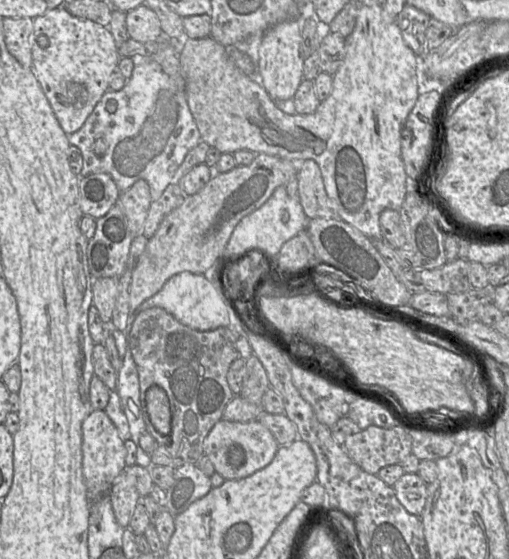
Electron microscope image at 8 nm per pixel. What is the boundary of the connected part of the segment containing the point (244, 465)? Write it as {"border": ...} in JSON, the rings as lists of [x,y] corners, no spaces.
{"border":[[[221,418],[204,440],[204,455],[226,480],[245,478],[263,469],[272,462],[278,448],[279,444],[272,433],[256,419],[235,422]]]}

